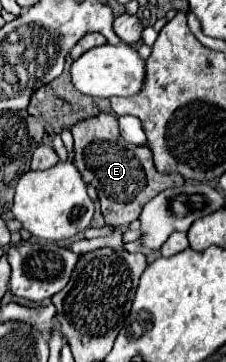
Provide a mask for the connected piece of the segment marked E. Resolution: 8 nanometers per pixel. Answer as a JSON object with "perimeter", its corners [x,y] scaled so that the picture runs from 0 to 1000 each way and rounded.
{"perimeter":[[[429,315],[314,348],[323,370],[323,459],[367,486],[367,503],[412,514],[438,536],[465,619],[553,630],[615,602],[633,558],[668,552],[730,519],[810,514],[792,481],[704,481],[677,459],[650,403],[580,403],[527,370],[518,326],[500,315]]]}

